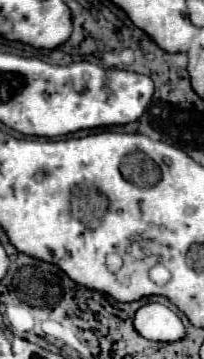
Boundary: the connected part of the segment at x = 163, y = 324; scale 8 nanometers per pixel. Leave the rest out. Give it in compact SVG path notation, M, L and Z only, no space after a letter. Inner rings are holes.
M149 302L135 312L135 330L151 342L175 342L187 336L181 318L161 302Z

